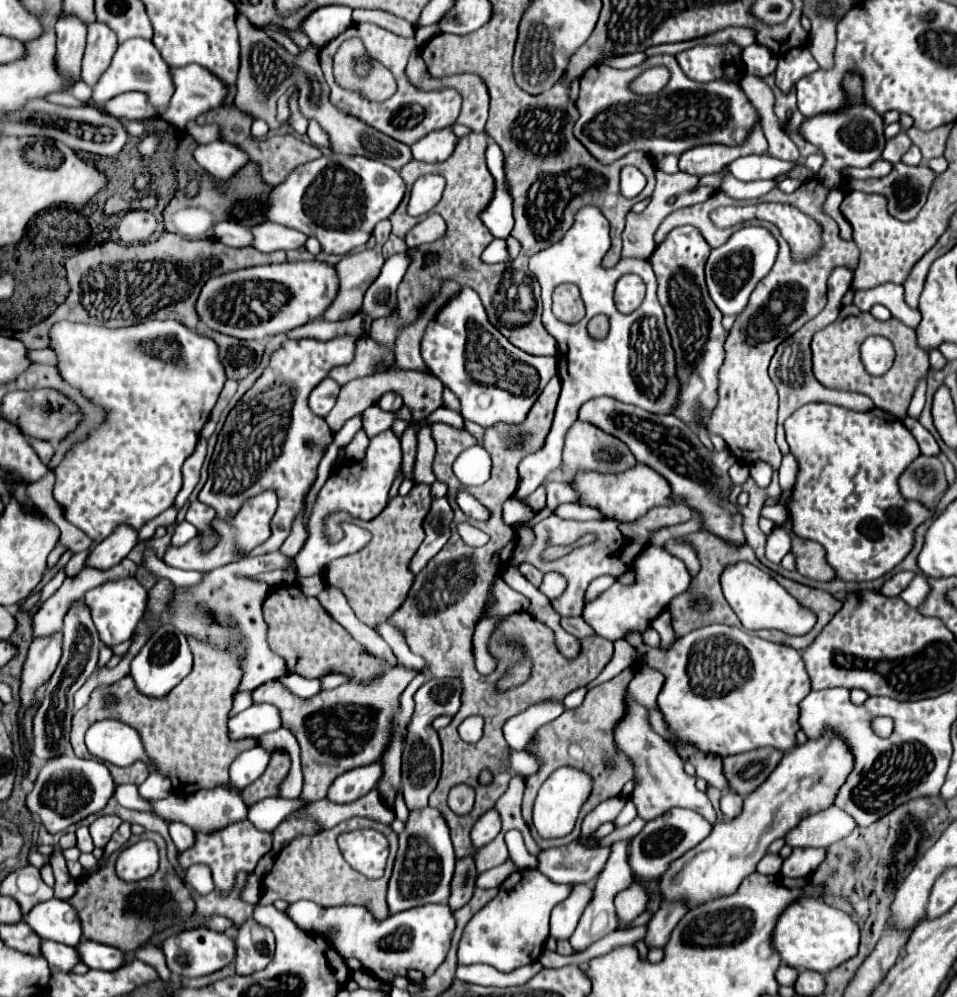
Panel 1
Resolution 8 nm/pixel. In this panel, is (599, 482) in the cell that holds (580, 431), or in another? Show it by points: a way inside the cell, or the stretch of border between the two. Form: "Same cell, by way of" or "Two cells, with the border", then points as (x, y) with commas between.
Two cells, with the border (571, 486), (571, 480), (575, 477), (575, 472), (591, 470), (599, 472), (622, 472), (627, 471), (627, 468), (633, 467), (637, 462)

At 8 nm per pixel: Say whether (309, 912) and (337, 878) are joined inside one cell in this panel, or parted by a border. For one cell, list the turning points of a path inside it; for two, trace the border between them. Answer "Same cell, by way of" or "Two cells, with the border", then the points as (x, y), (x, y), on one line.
Two cells, with the border (290, 904), (301, 900), (308, 900), (323, 906), (359, 905), (369, 909), (374, 914), (374, 917), (379, 920), (385, 919), (389, 914)

